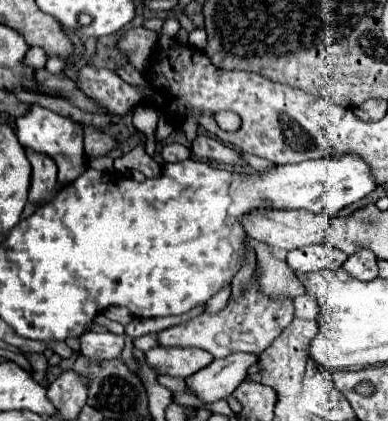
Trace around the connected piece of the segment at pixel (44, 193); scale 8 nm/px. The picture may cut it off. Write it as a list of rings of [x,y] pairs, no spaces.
[[[27,151],[27,157],[29,157],[31,167],[33,167],[29,201],[45,203],[53,197],[53,189],[55,189],[55,183],[57,183],[57,165],[45,153]]]

